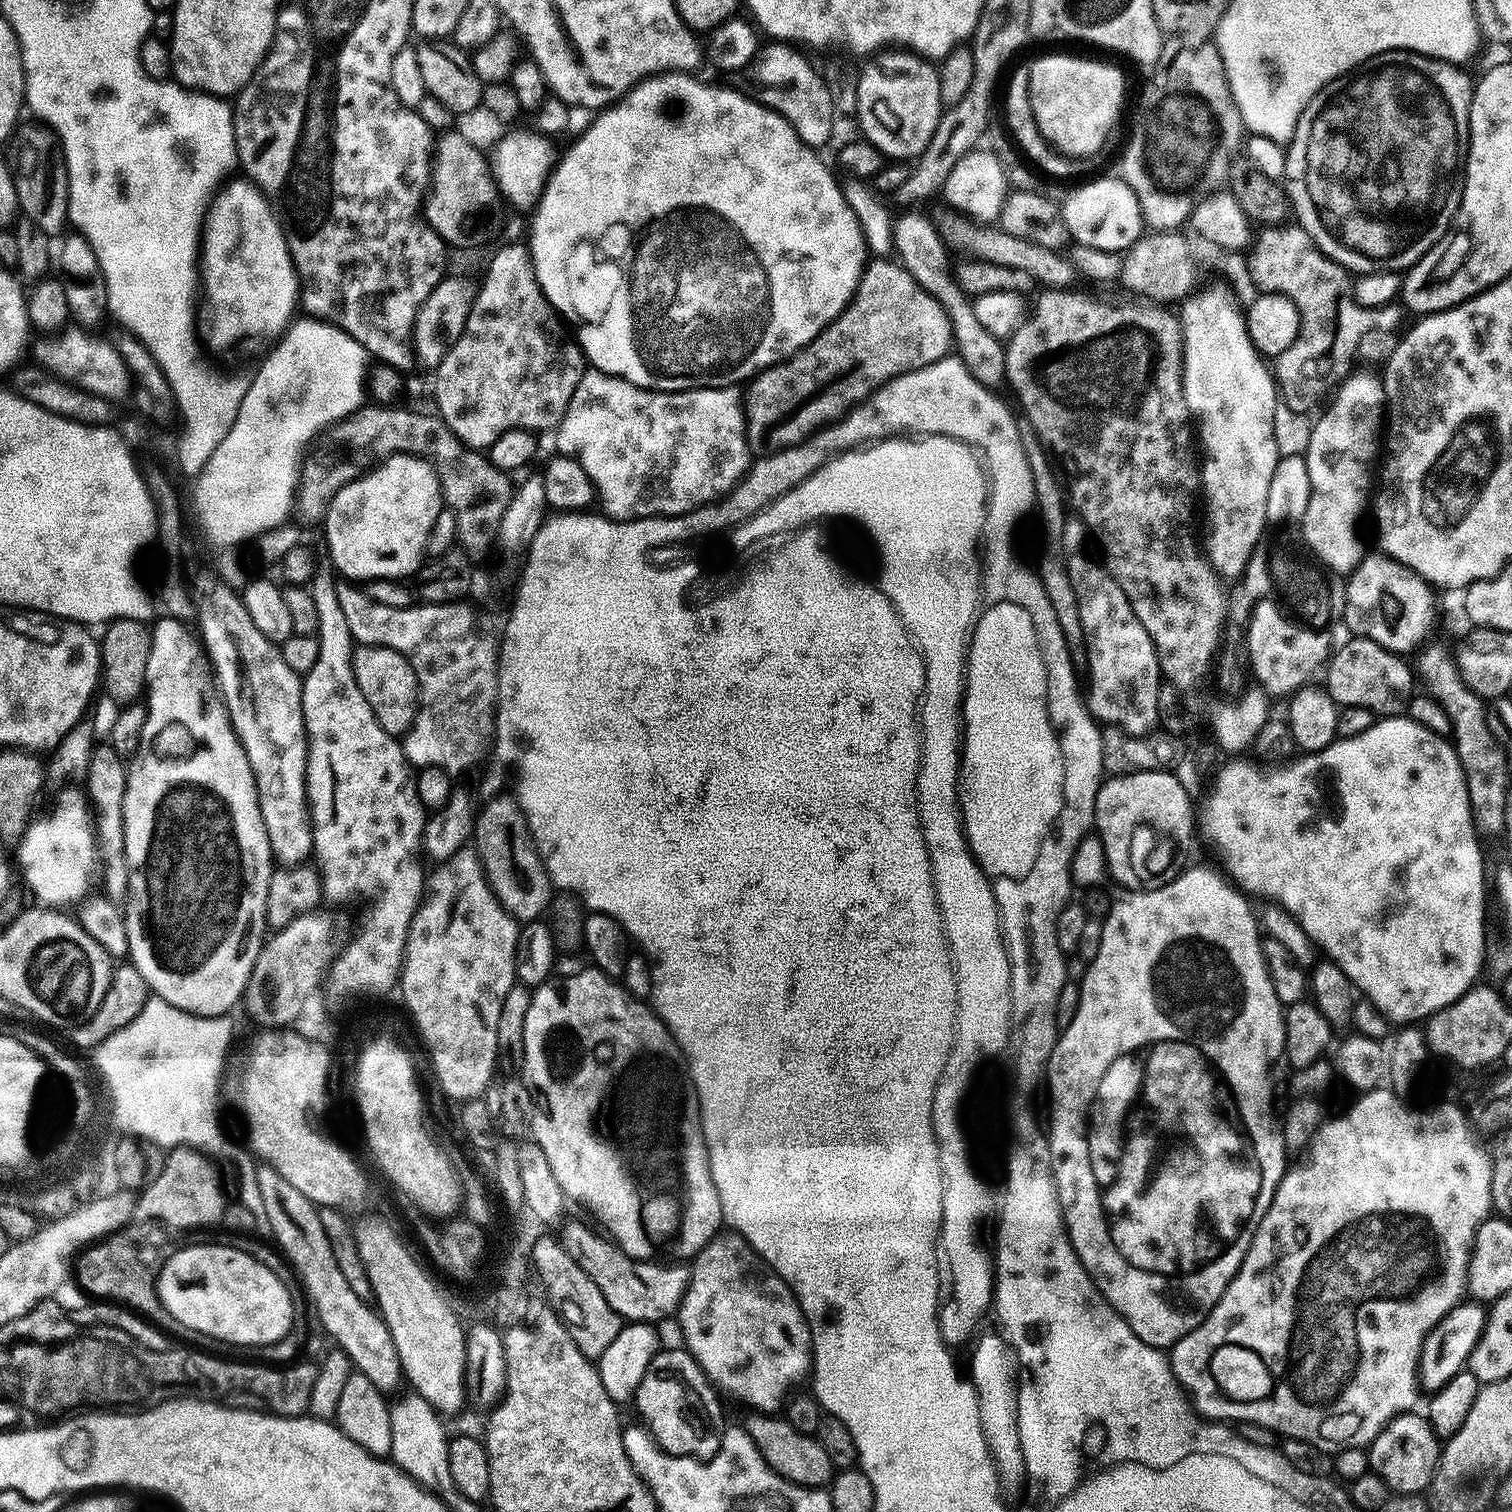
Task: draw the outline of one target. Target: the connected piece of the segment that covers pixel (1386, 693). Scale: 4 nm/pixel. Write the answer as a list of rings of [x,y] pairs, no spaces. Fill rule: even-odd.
[[[1348,638],[1344,645],[1331,653],[1326,665],[1328,684],[1326,690],[1332,695],[1337,706],[1349,708],[1362,706],[1375,712],[1377,717],[1399,716],[1408,707],[1408,701],[1414,695],[1414,672],[1403,655],[1378,646],[1378,642],[1363,638]]]

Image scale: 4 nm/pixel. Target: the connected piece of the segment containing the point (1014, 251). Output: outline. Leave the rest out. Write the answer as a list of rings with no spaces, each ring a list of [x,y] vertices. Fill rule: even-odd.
[[[961,219],[952,220],[948,225],[943,225],[942,235],[945,245],[953,249],[961,248],[961,253],[971,254],[973,257],[994,262],[998,266],[1010,266],[1014,270],[1026,270],[1030,278],[1037,285],[1048,290],[1068,290],[1078,280],[1078,268],[1071,259],[1068,260],[1055,248],[1038,246],[1034,242],[1026,242],[1024,238],[1014,238],[1014,234],[1006,234],[999,226],[979,226],[974,222]]]

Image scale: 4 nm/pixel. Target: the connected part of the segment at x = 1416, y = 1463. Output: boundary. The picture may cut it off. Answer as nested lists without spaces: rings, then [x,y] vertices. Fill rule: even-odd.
[[[1411,1411],[1395,1416],[1366,1448],[1369,1469],[1377,1472],[1388,1489],[1396,1494],[1423,1493],[1436,1475],[1436,1467],[1440,1461],[1440,1437],[1434,1434],[1423,1415],[1416,1415],[1415,1411]]]

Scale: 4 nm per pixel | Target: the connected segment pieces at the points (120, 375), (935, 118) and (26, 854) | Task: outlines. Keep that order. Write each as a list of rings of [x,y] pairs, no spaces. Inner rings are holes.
[[[66,326],[55,332],[42,335],[31,343],[32,352],[39,367],[49,374],[74,385],[86,393],[92,393],[103,400],[119,402],[132,390],[131,376],[125,363],[122,362],[115,345],[96,336],[97,333],[80,326]]]
[[[907,50],[885,51],[868,63],[872,62],[856,80],[855,119],[860,120],[863,139],[873,144],[881,157],[896,162],[918,158],[926,150],[942,115],[937,65]]]
[[[64,786],[56,796],[49,812],[38,815],[29,823],[18,841],[20,847],[20,872],[28,883],[28,888],[37,896],[41,905],[53,910],[64,910],[67,904],[76,904],[92,888],[92,879],[98,876],[98,845],[96,826],[90,800],[83,791]]]

